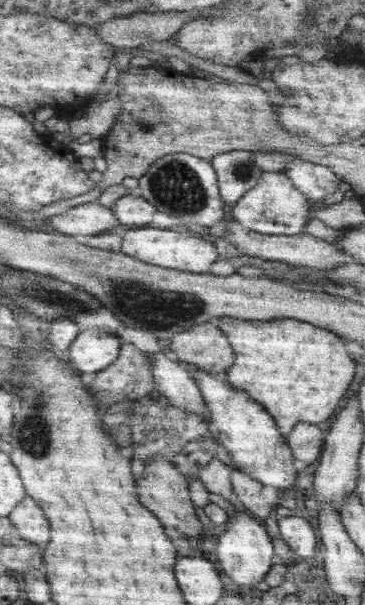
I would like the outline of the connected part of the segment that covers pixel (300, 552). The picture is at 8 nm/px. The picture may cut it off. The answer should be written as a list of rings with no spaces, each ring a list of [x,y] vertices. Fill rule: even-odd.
[[[284,517],[278,519],[278,535],[280,539],[292,549],[298,557],[312,557],[318,545],[318,533],[314,527],[310,527],[308,521],[302,517]]]

